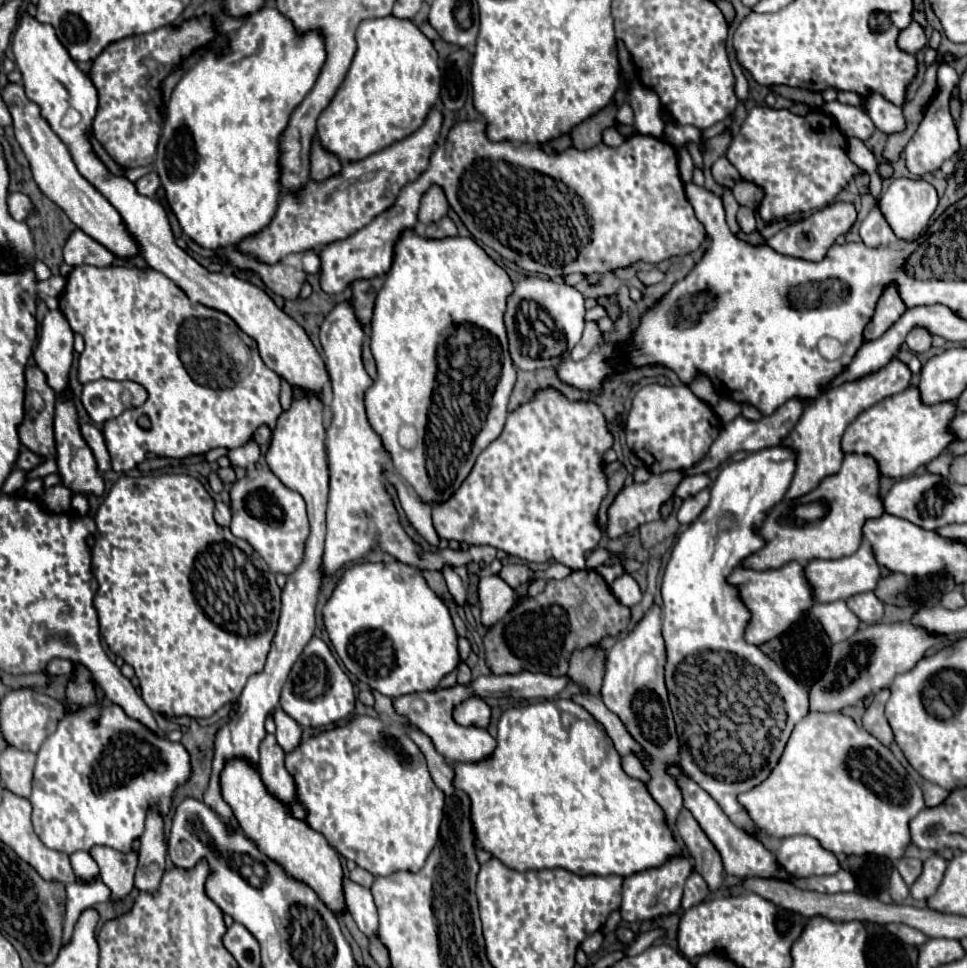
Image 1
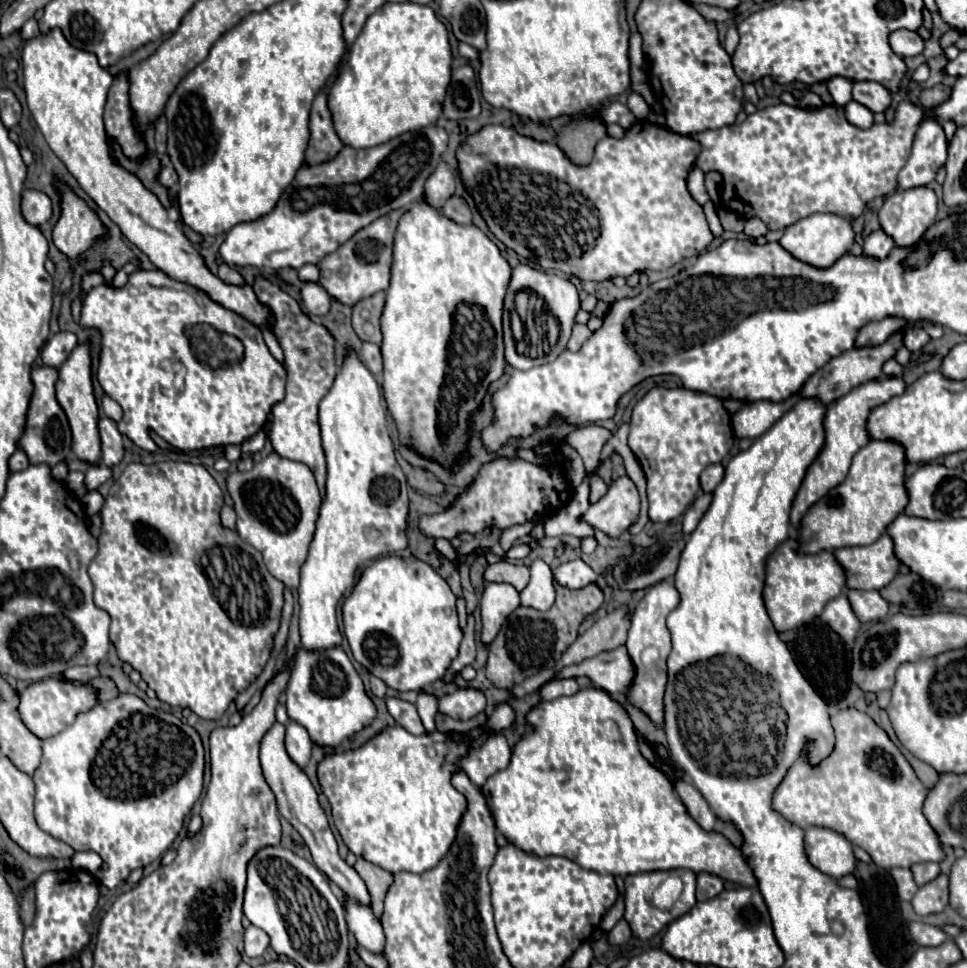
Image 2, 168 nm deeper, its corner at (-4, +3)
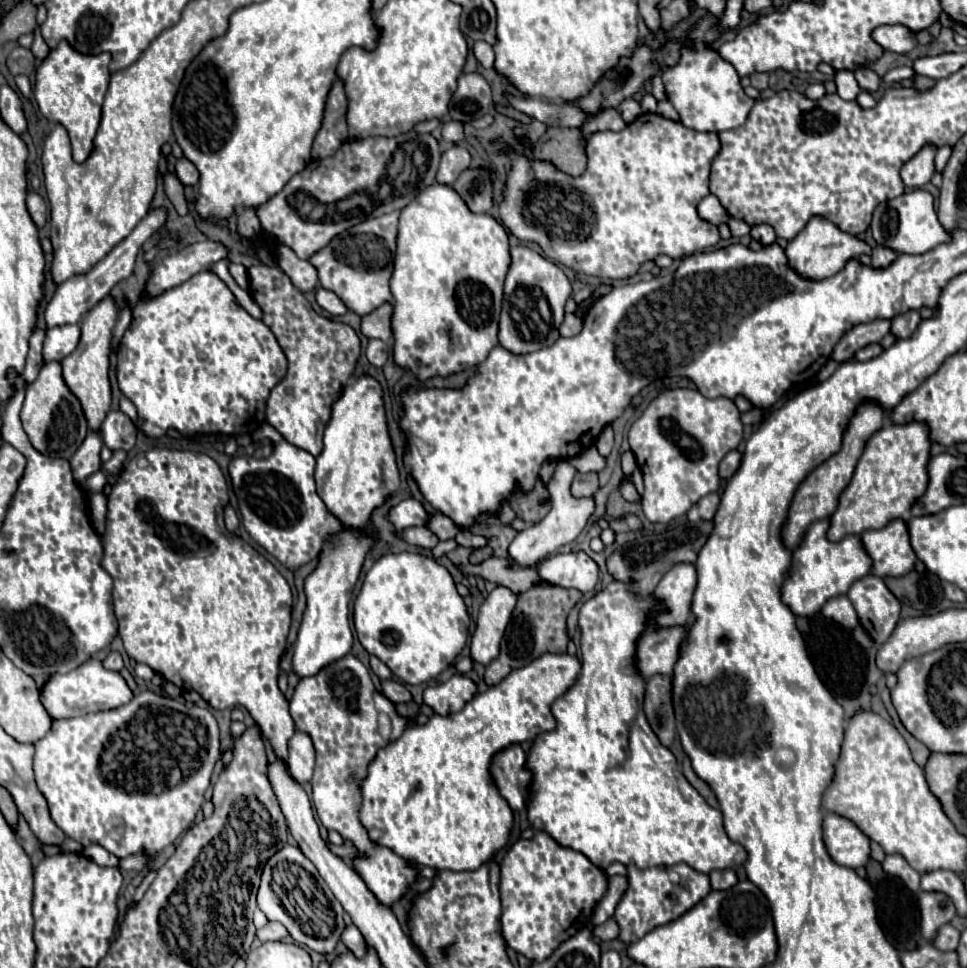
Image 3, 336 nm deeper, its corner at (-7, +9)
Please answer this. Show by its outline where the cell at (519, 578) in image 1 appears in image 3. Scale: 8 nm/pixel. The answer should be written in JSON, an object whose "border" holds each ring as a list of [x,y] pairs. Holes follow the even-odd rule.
{"border":[[[489,557],[481,565],[469,565],[467,569],[461,569],[461,573],[479,575],[487,581],[493,581],[495,585],[505,585],[515,593],[523,593],[541,581],[535,569],[515,565],[513,561],[499,557]]]}

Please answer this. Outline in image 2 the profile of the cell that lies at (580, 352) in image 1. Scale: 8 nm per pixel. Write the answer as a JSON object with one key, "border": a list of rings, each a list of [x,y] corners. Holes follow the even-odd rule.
{"border":[[[574,325],[572,327],[572,337],[570,337],[570,341],[568,341],[568,349],[570,351],[578,351],[580,349],[580,345],[588,339],[592,335],[592,331],[586,327],[586,325]]]}

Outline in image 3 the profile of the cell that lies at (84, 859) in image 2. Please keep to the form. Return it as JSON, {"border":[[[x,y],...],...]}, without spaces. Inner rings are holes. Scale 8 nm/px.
{"border":[[[89,845],[89,847],[85,847],[83,855],[89,857],[91,861],[95,861],[101,867],[115,867],[119,863],[119,859],[113,853],[105,851],[101,845]]]}

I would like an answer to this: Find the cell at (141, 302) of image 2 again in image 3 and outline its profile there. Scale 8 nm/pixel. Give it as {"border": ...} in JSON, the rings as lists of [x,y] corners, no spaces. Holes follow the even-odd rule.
{"border":[[[201,271],[161,295],[143,295],[133,307],[133,321],[117,351],[119,389],[137,407],[137,429],[153,439],[171,427],[185,435],[251,433],[265,423],[267,395],[285,373],[287,357],[271,329],[237,305],[233,293],[213,271]]]}

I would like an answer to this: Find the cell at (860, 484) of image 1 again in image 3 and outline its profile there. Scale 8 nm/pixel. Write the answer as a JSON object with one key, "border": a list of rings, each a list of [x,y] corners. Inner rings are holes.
{"border":[[[923,423],[885,425],[883,429],[873,433],[873,437],[867,441],[865,451],[855,467],[851,483],[839,495],[839,505],[837,505],[835,513],[829,517],[829,531],[827,531],[829,541],[841,541],[845,535],[861,535],[863,531],[869,531],[869,529],[883,529],[893,519],[903,517],[905,511],[909,513],[913,501],[919,499],[923,495],[923,491],[927,489],[925,467],[927,467],[927,459],[929,459],[929,447],[931,447],[931,441],[927,435],[927,427]]]}

